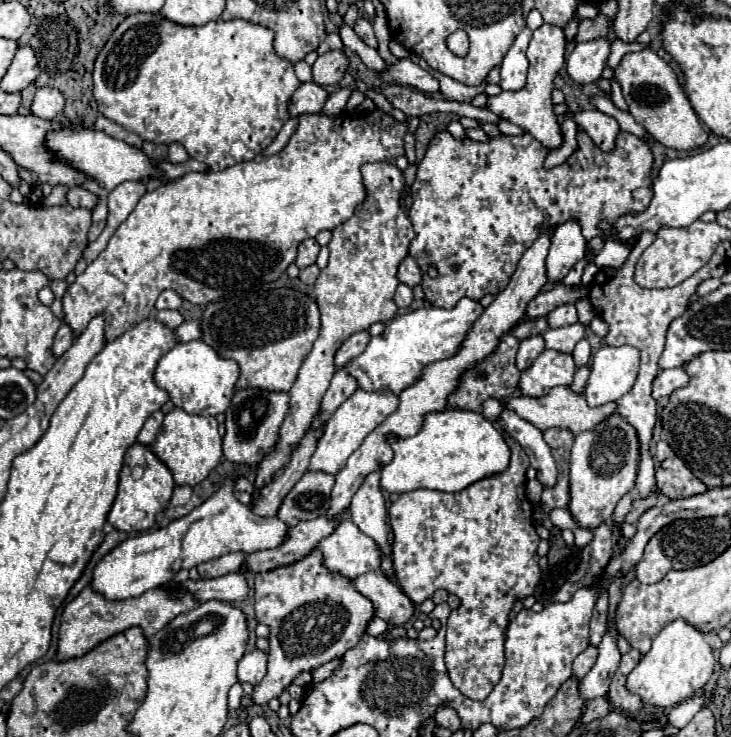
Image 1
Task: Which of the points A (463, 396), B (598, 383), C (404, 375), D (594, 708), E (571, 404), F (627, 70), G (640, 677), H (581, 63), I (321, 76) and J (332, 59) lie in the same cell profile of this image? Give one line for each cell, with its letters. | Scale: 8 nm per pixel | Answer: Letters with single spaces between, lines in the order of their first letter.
A
B
C
D
E
F
G
H
I J

